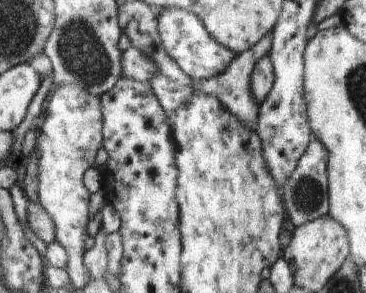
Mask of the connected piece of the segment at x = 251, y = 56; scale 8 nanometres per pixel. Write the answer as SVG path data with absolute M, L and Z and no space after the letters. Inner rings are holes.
M273 32L266 33L266 35L250 49L236 54L235 58L231 61L231 64L222 73L216 74L207 80L198 81L205 94L212 94L212 97L221 101L222 105L224 105L230 113L233 113L238 121L244 122L245 124L249 124L251 126L253 126L257 121L259 105L254 101L251 94L250 76L256 62L263 56L268 56L272 40Z

